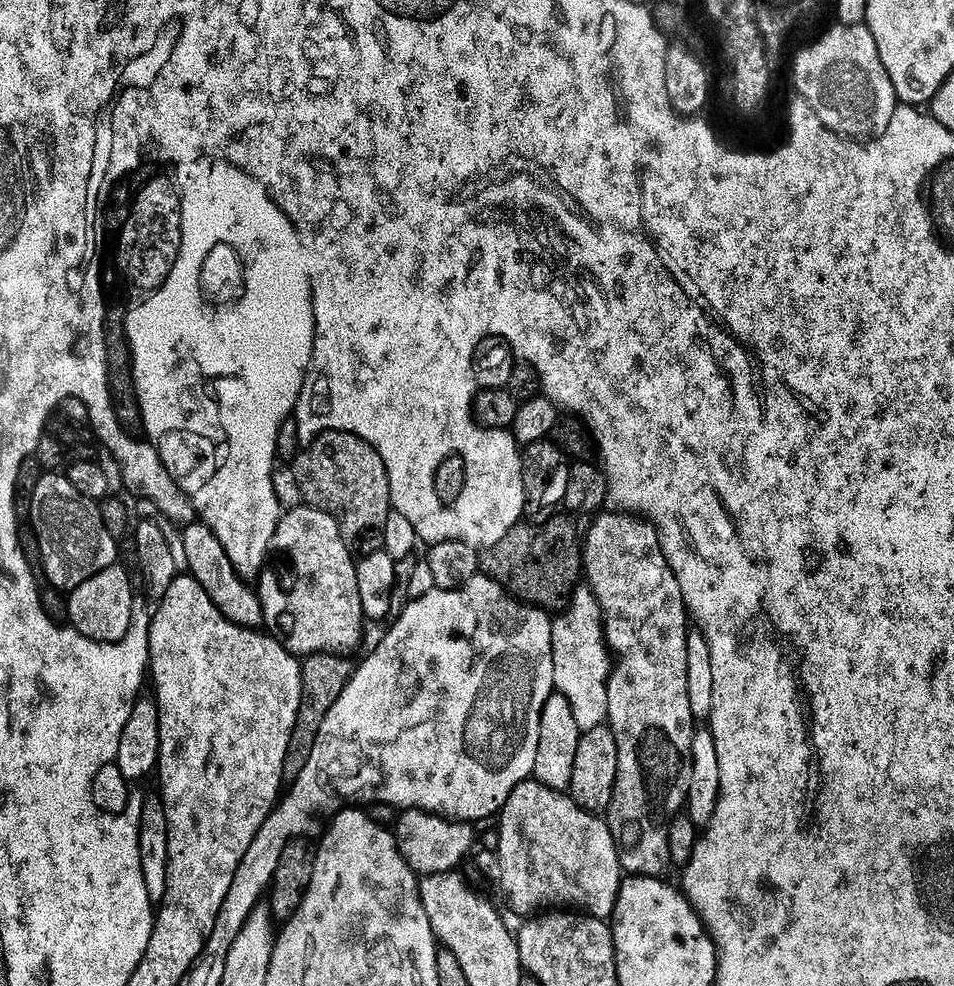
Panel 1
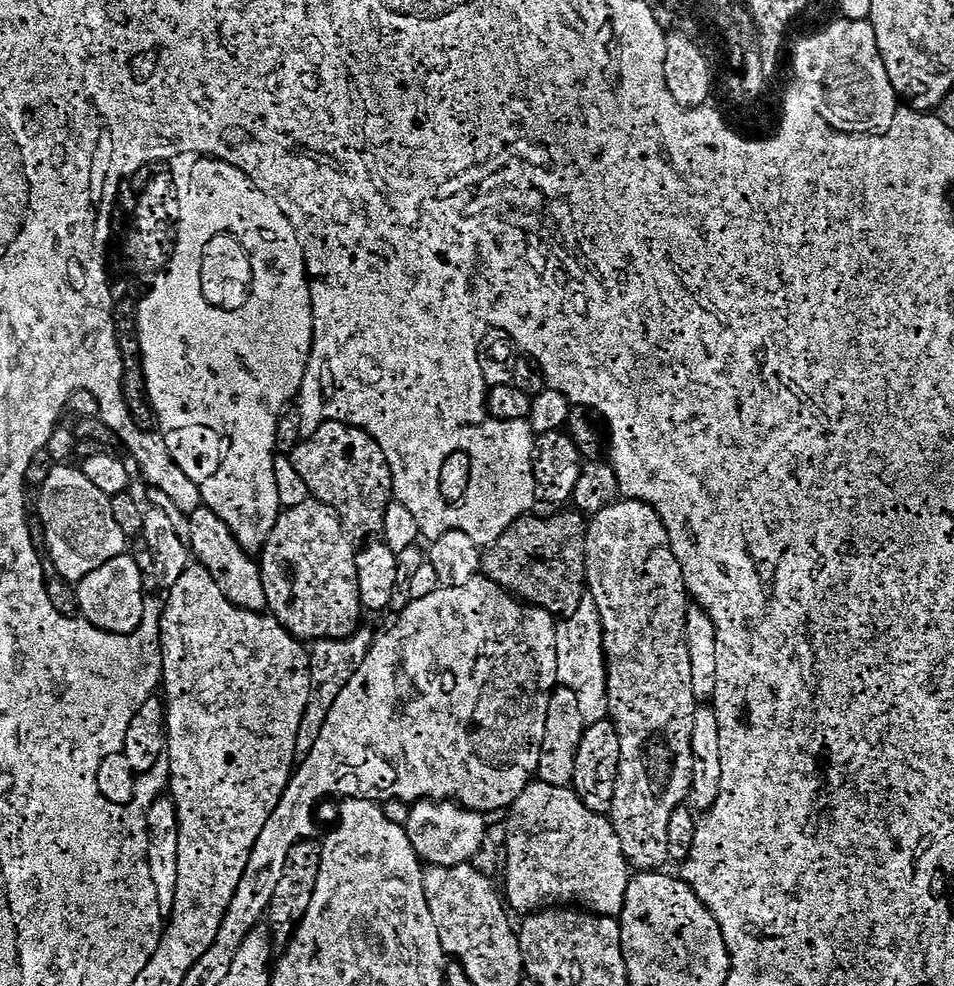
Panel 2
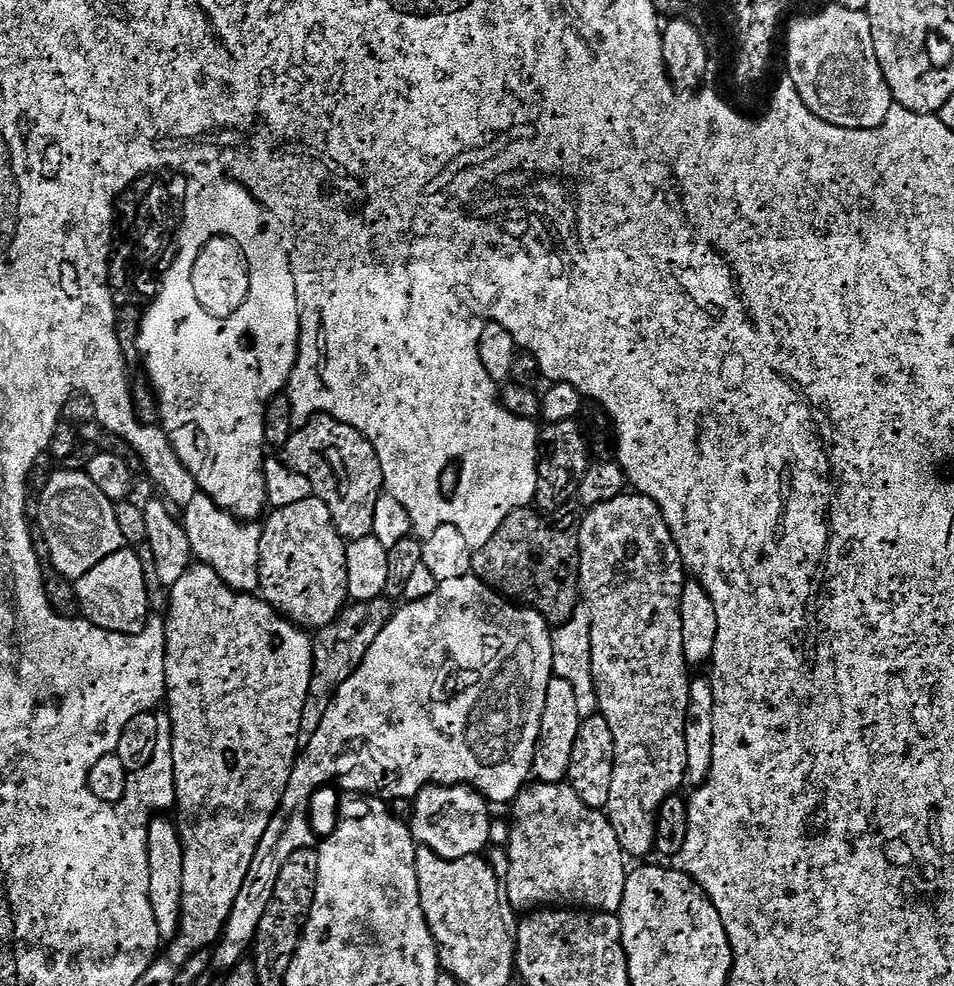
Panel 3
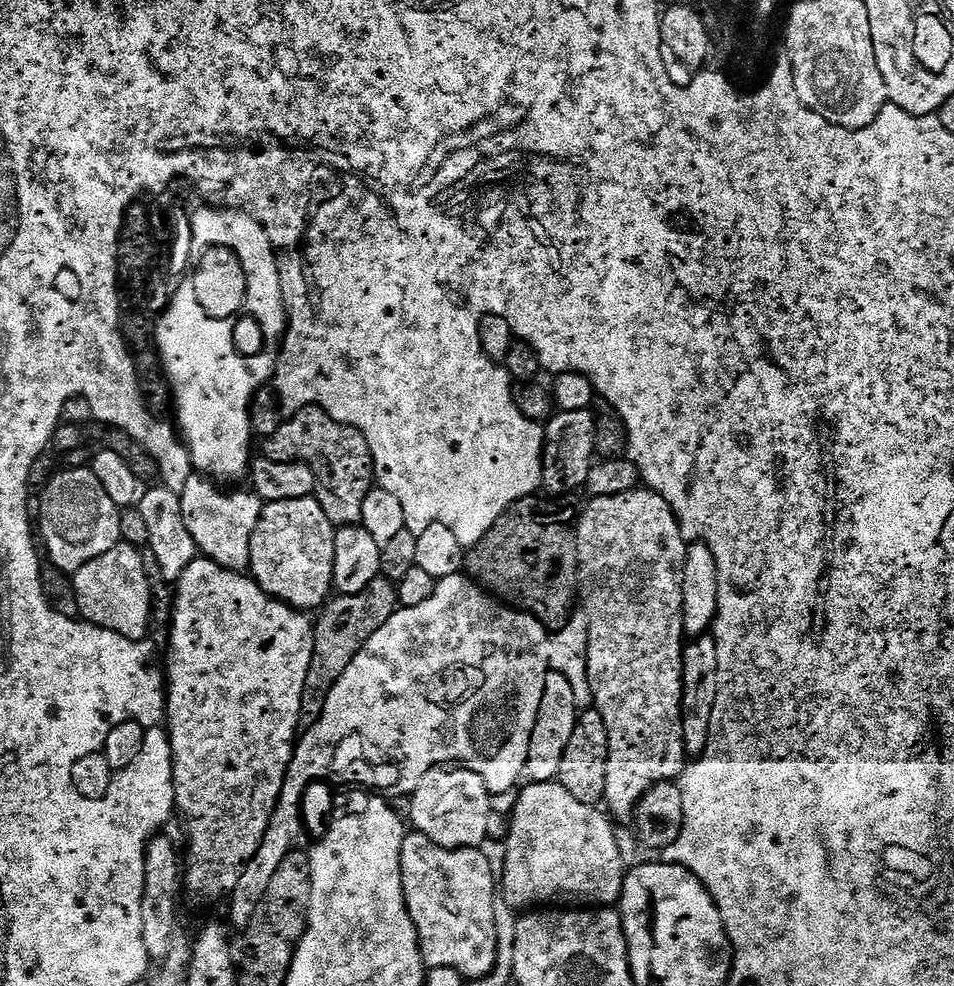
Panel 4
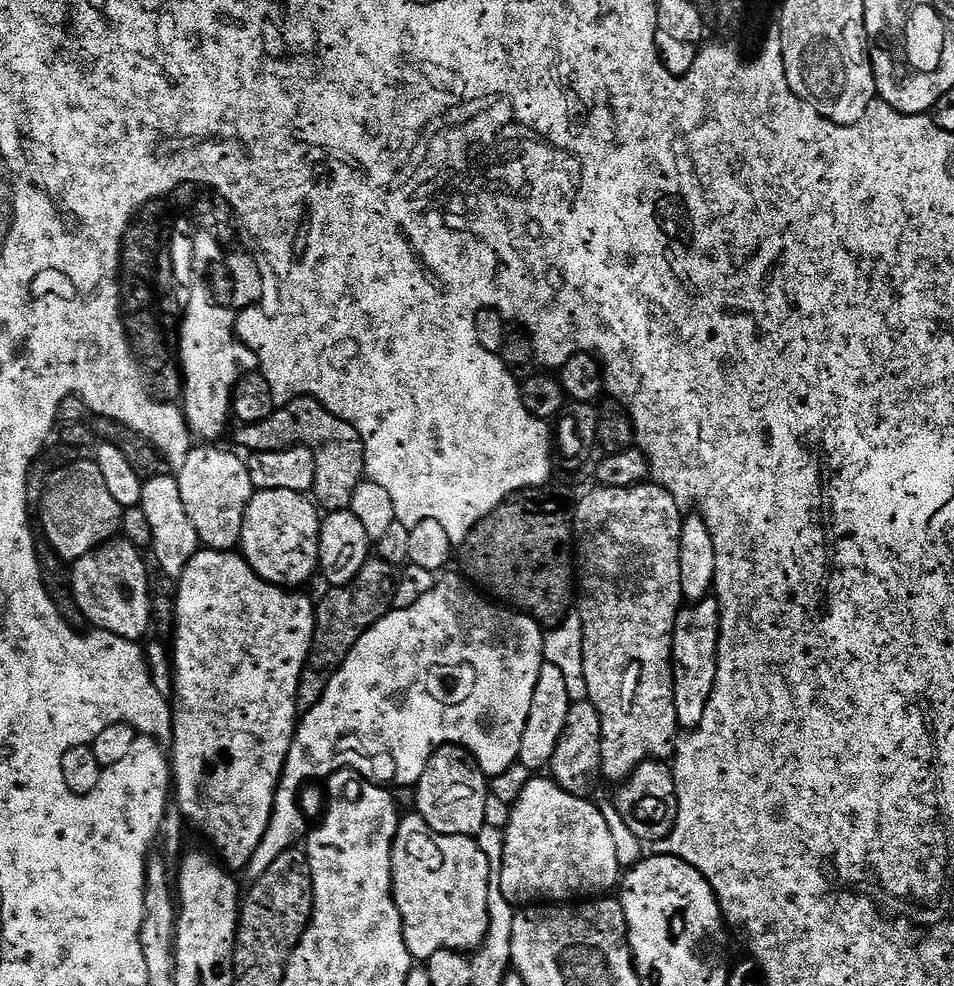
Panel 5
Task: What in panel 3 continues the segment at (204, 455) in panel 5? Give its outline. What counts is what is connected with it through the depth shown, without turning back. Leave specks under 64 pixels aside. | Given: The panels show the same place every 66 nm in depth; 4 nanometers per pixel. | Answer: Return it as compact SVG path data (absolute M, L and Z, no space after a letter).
M194 490L184 504L179 505L178 521L188 543L189 553L199 563L210 566L229 586L237 590L256 588L256 538L243 519L218 506L207 494Z

